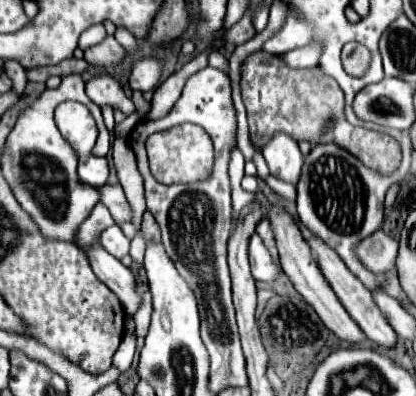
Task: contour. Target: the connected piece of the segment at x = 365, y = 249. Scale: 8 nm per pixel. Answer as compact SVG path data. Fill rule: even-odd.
M377 229L373 235L365 237L355 245L357 259L373 273L387 273L393 269L397 259L397 247L399 243L385 235L381 229Z

